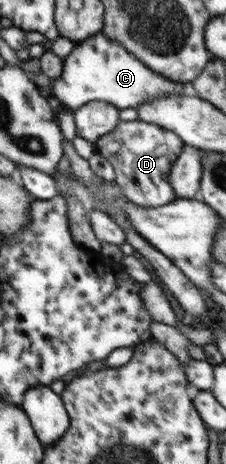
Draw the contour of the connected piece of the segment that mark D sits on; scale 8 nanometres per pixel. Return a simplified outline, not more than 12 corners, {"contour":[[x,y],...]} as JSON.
{"contour":[[140,120],[99,137],[126,200],[159,207],[184,141]]}

